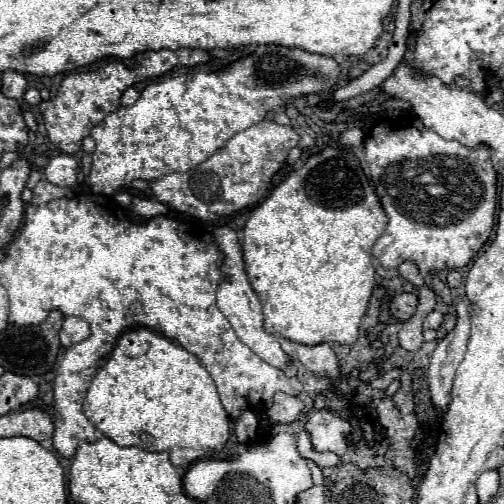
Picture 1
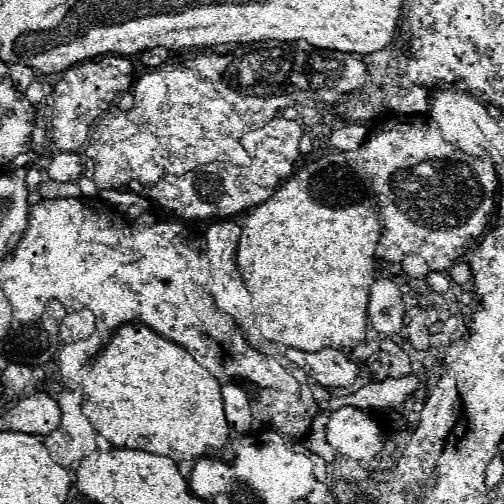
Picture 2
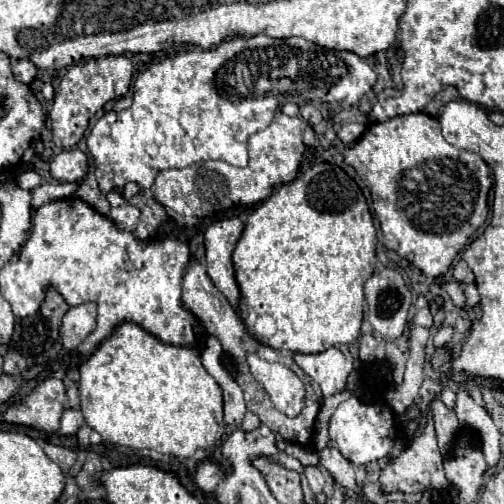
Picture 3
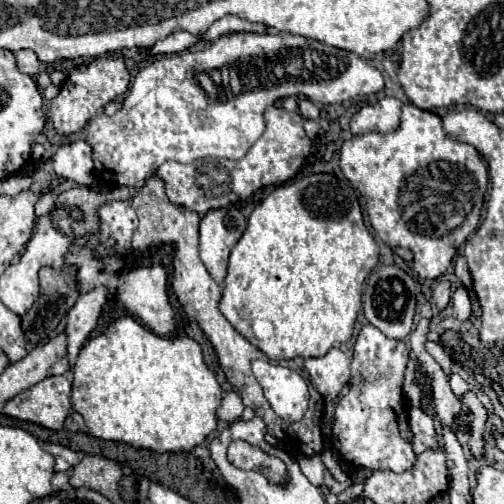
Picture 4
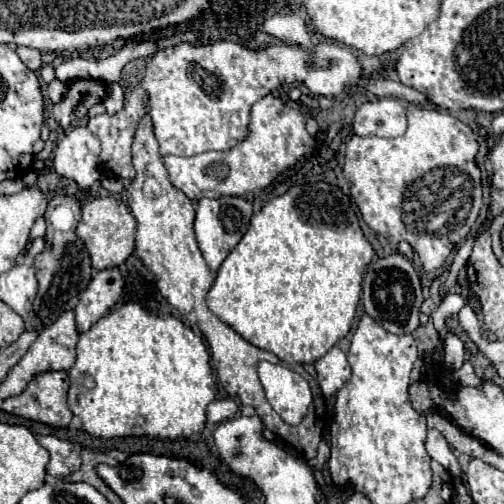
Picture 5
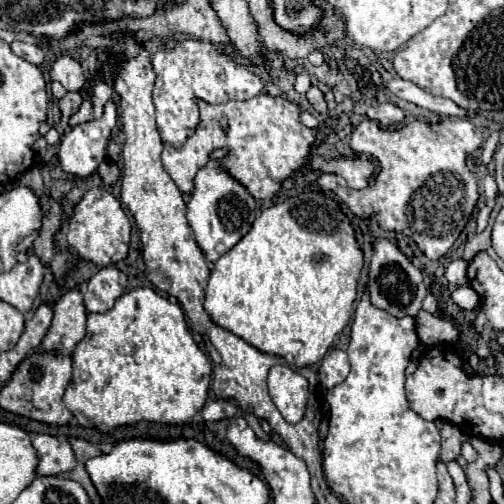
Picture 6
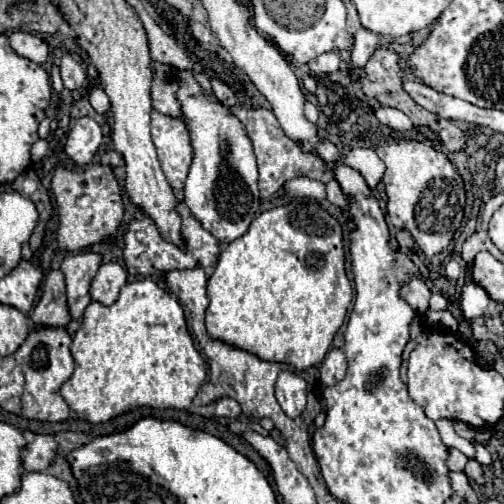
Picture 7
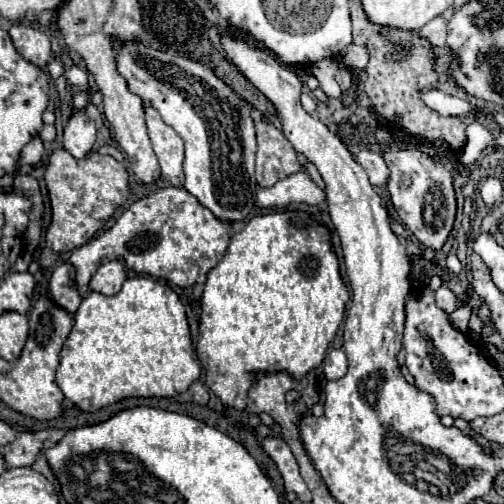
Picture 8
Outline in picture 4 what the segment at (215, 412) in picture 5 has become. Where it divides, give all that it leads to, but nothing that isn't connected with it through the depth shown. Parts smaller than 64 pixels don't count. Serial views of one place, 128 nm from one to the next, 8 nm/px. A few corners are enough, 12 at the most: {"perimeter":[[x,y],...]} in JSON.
{"perimeter":[[228,392],[220,408],[218,420],[234,422],[244,410],[242,398]]}

